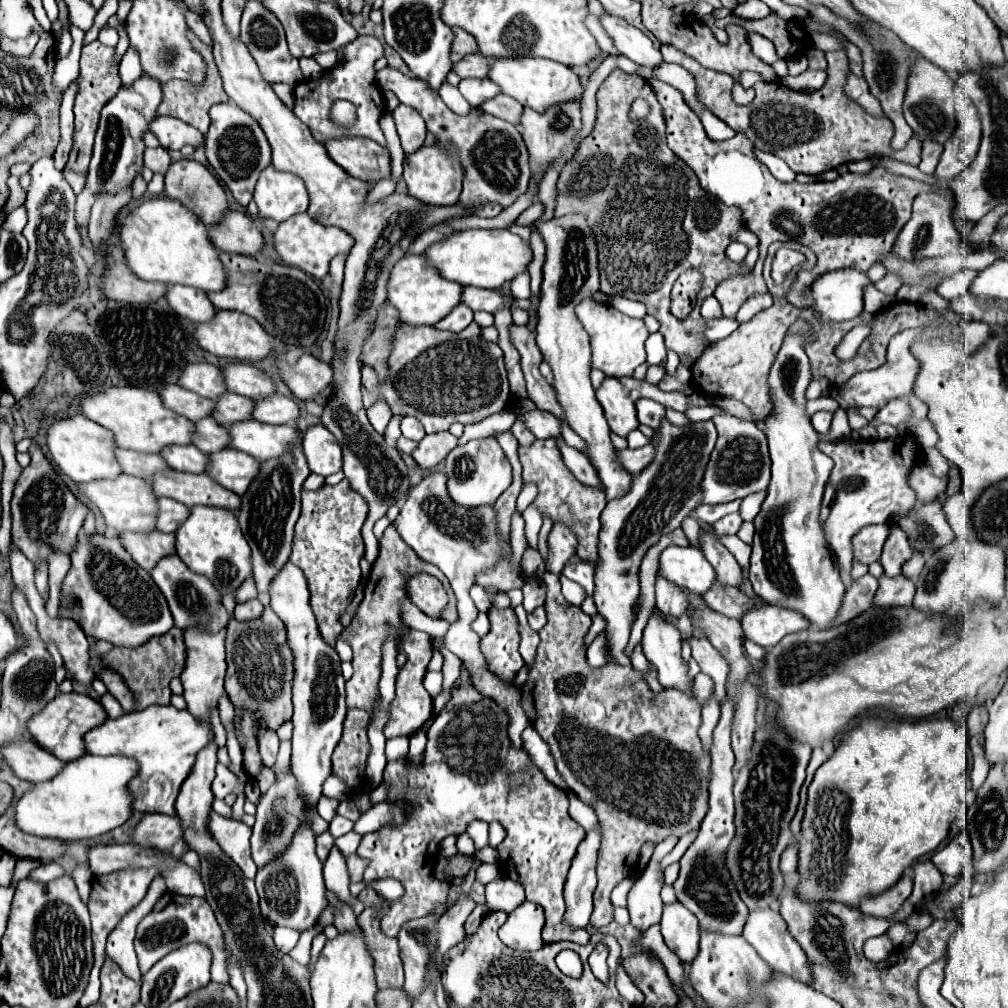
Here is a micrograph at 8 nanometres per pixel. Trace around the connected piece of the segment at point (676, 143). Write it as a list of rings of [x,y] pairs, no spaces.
[[[664,106],[664,116],[668,124],[668,148],[696,172],[700,186],[708,194],[714,194],[726,206],[740,206],[744,210],[746,228],[760,238],[760,258],[752,274],[732,276],[724,280],[714,292],[714,296],[722,304],[722,314],[728,318],[736,316],[740,304],[746,298],[758,292],[766,292],[762,264],[766,258],[766,250],[772,242],[786,238],[798,240],[816,254],[816,266],[812,270],[799,271],[785,297],[785,300],[795,307],[807,308],[810,306],[808,284],[816,276],[840,268],[868,270],[874,262],[880,262],[880,256],[892,250],[898,232],[910,220],[912,202],[916,194],[930,190],[930,184],[892,174],[882,166],[876,166],[870,174],[864,176],[842,174],[834,182],[780,182],[770,174],[766,166],[762,170],[760,160],[754,156],[754,144],[744,134],[736,134],[734,138],[724,142],[712,142],[706,138],[698,116],[688,106]]]

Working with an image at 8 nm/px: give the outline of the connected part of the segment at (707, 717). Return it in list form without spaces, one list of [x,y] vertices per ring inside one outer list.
[[[716,694],[710,696],[710,700],[706,702],[706,706],[702,708],[702,728],[700,728],[700,738],[704,742],[706,752],[710,750],[710,738],[712,738],[712,730],[716,728],[720,718],[720,704],[716,700]]]

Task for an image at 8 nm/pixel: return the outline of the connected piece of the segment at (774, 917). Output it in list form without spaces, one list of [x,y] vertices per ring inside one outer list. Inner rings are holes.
[[[754,908],[748,912],[748,920],[744,924],[744,930],[742,930],[742,936],[746,938],[748,944],[754,946],[754,950],[760,954],[760,958],[764,962],[768,962],[774,970],[778,972],[784,972],[800,982],[810,982],[812,976],[810,976],[810,968],[808,968],[808,958],[804,954],[804,950],[800,948],[800,944],[790,936],[782,916],[772,910],[772,908]]]

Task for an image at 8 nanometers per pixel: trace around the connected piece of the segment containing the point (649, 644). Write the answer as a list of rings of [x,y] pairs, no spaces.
[[[652,614],[644,628],[642,646],[648,662],[656,666],[658,682],[664,688],[676,688],[686,696],[696,698],[694,678],[688,676],[688,664],[684,664],[680,656],[682,638],[672,622]]]

